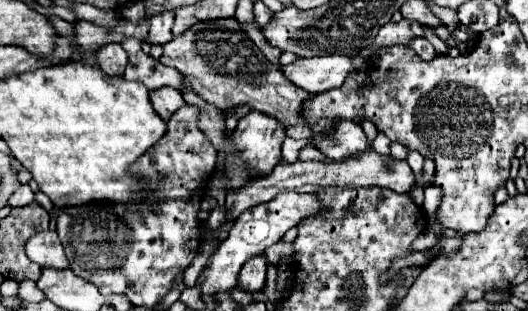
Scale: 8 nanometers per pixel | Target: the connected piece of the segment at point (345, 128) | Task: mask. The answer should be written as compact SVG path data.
M338 120L336 122L336 134L334 134L334 140L330 138L316 138L314 140L314 146L326 154L328 158L330 156L352 156L354 152L360 152L360 150L366 150L368 148L368 138L362 130L362 126L354 120Z

